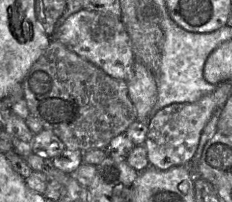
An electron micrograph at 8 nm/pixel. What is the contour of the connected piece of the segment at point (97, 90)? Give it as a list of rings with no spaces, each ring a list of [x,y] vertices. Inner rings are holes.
[[[53,39],[22,81],[24,100],[29,112],[42,125],[61,139],[65,147],[75,150],[106,150],[111,140],[126,132],[137,119],[137,111],[128,93],[127,81],[115,79],[101,68],[70,51]]]

